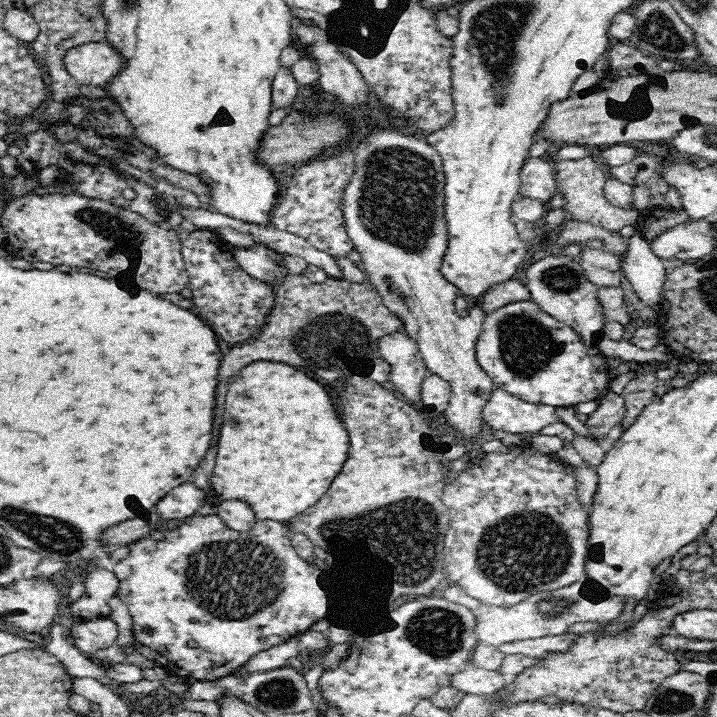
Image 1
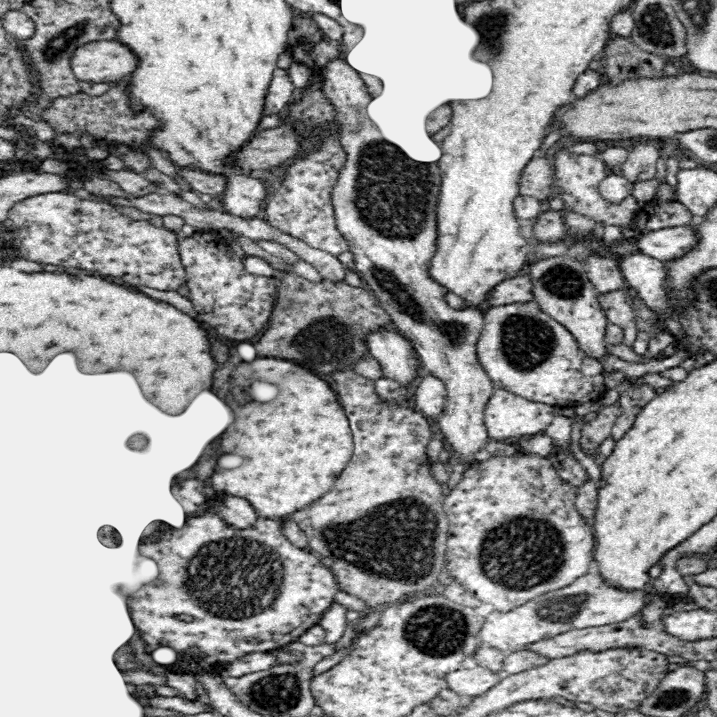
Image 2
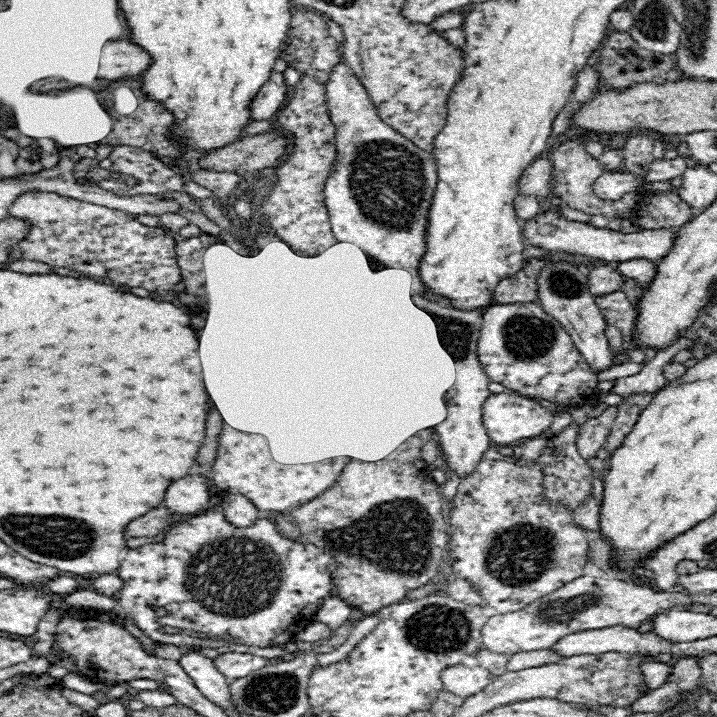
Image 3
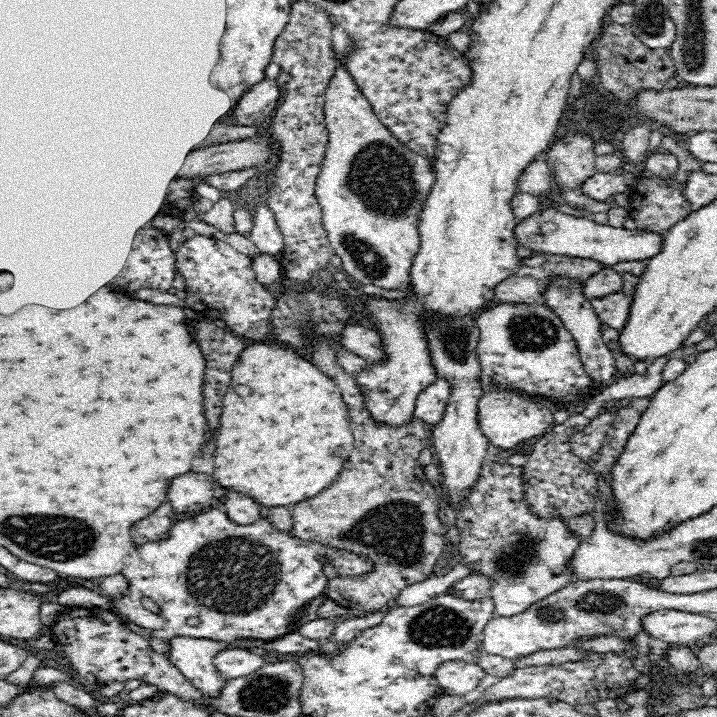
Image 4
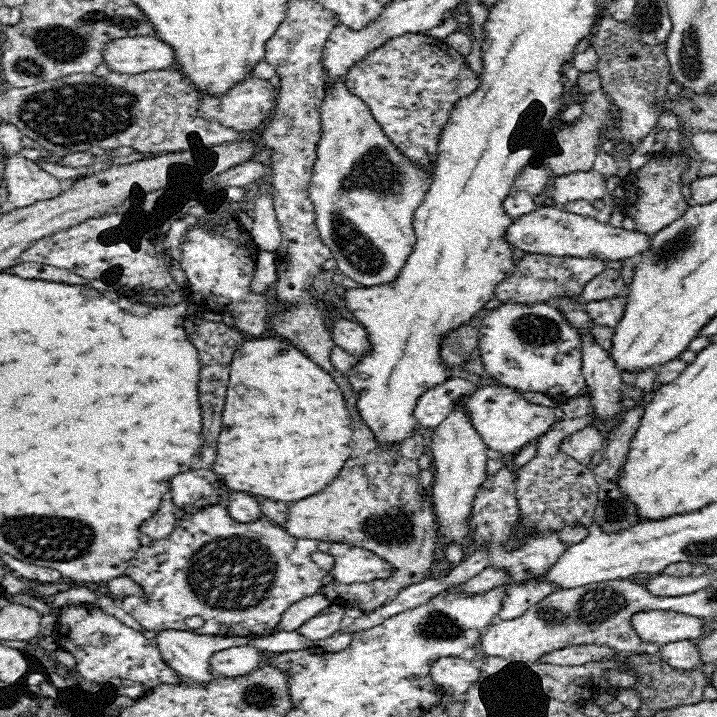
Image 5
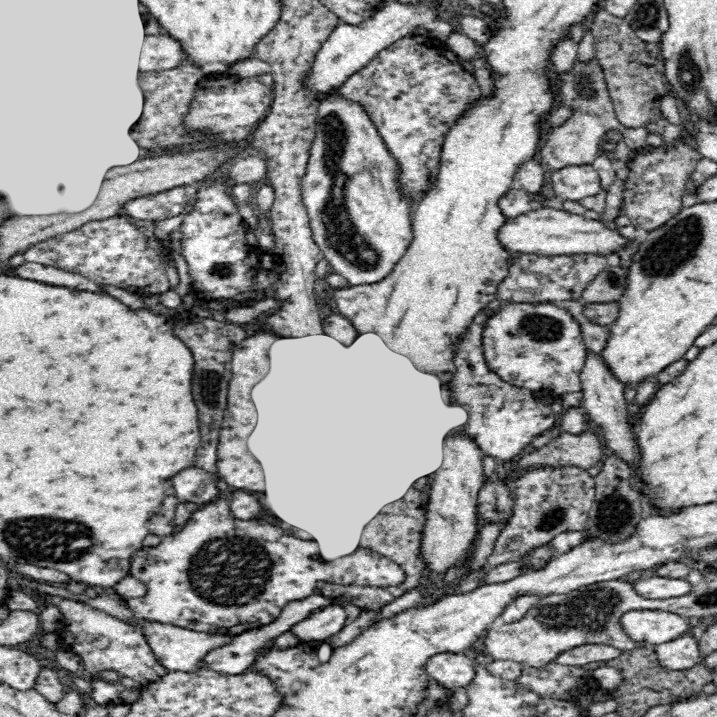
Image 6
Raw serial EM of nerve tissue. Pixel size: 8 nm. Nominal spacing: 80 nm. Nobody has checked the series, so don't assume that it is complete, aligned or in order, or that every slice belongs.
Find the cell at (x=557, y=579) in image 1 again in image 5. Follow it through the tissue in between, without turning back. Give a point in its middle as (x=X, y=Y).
(x=526, y=556)

